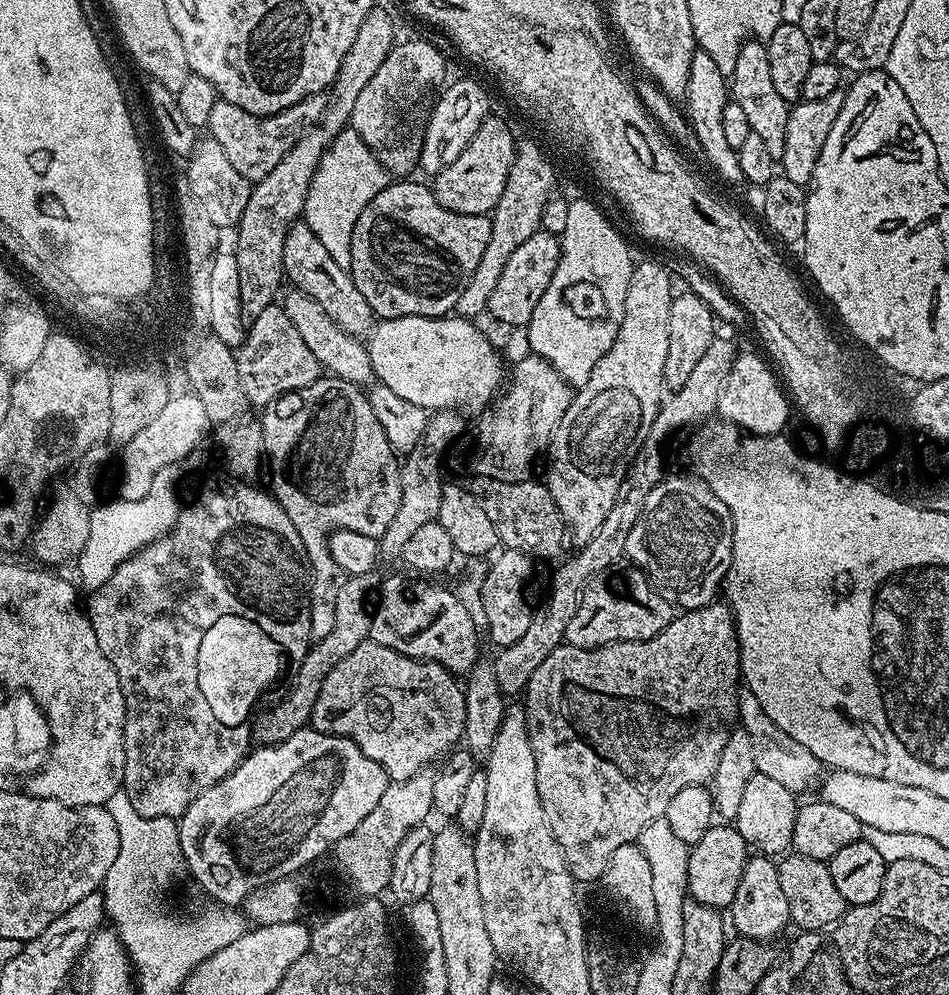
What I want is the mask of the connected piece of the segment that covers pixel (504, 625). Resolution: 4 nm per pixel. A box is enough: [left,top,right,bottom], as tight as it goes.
[482,548,536,649]

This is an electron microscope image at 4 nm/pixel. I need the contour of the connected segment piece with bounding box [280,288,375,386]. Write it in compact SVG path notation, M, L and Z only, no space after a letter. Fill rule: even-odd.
M290 288L285 291L285 294L284 300L282 298L280 302L281 308L290 318L294 328L298 330L298 334L309 347L311 354L318 359L320 366L340 380L348 381L357 386L369 385L375 379L375 376L367 347L357 337L346 334L326 314L322 306L319 306L304 292Z

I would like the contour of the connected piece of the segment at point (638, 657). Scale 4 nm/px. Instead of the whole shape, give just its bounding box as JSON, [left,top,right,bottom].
[522,602,741,881]

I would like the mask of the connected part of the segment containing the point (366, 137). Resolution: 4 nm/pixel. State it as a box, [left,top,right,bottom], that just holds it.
[350,40,443,177]

